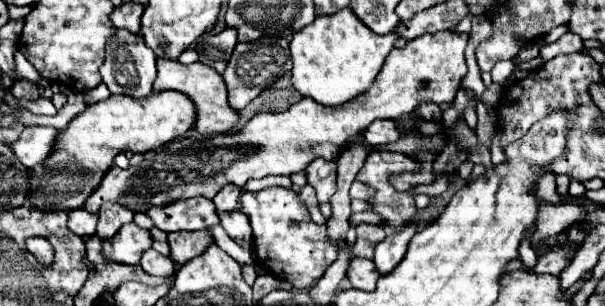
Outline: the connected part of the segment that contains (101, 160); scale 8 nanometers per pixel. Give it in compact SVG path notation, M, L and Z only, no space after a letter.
M177 90L151 92L145 98L131 96L109 96L103 102L87 106L75 116L67 130L59 132L59 150L47 158L47 166L31 168L31 194L25 206L45 210L73 210L81 208L85 198L99 186L103 174L111 168L113 158L119 152L151 152L171 140L183 136L195 126L195 104L193 100Z

